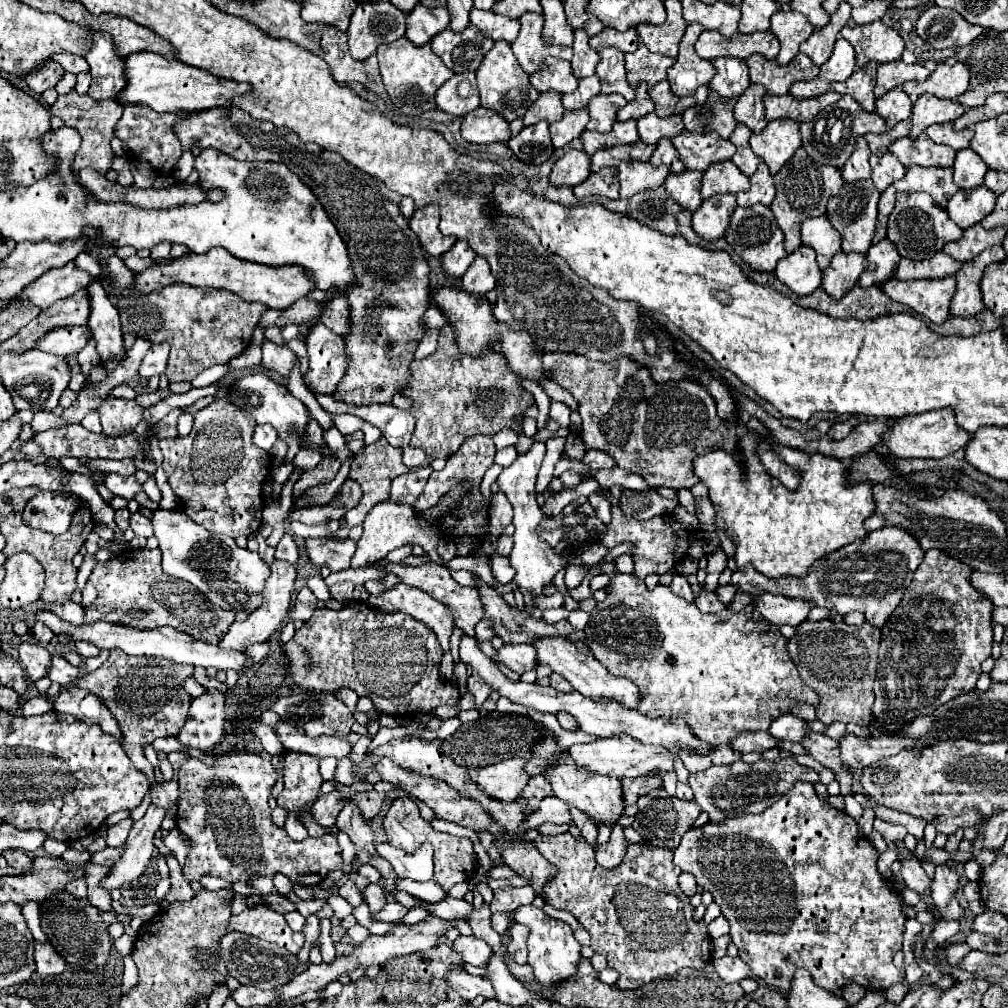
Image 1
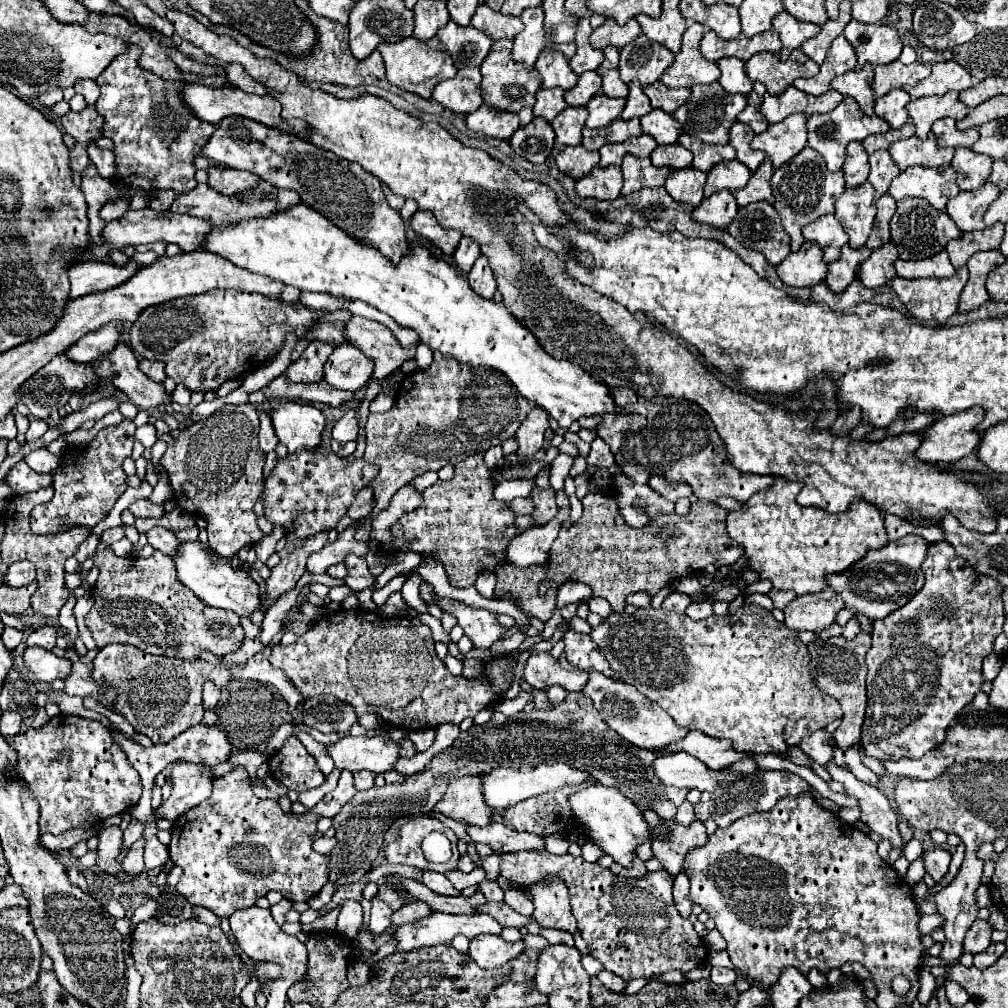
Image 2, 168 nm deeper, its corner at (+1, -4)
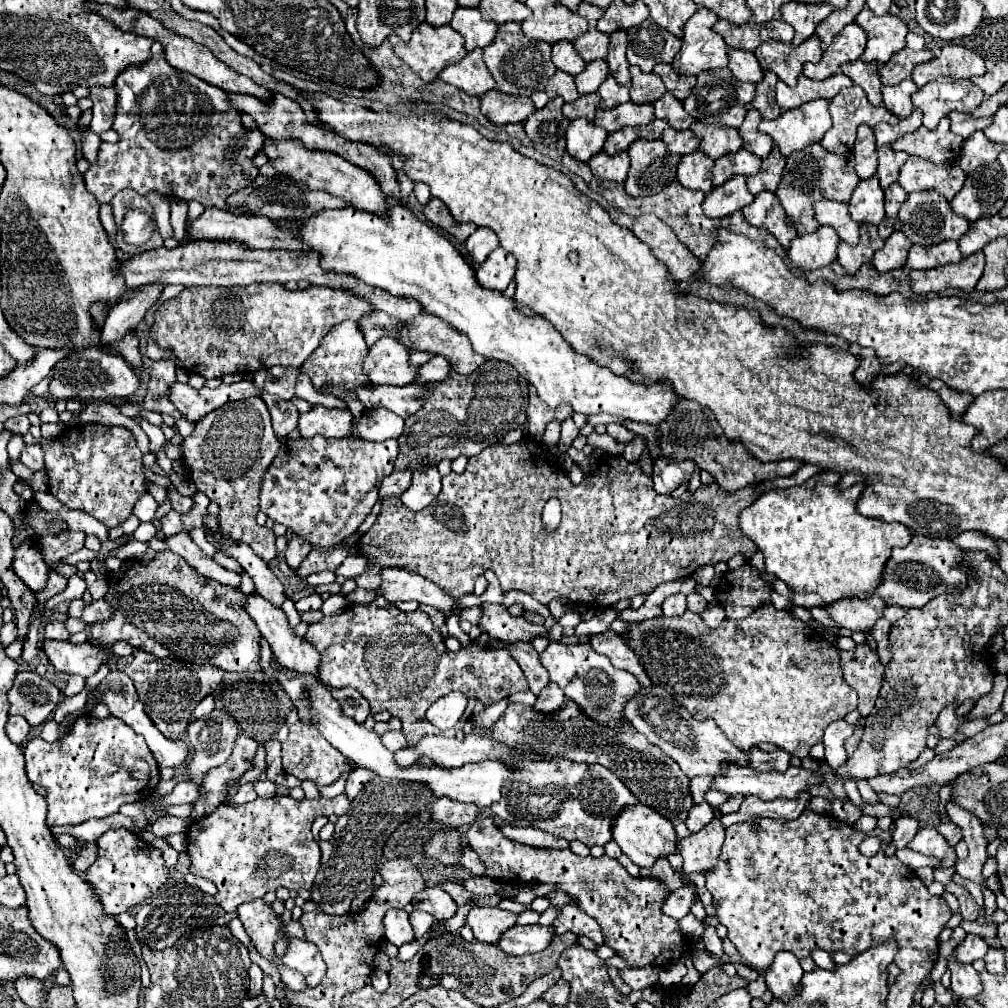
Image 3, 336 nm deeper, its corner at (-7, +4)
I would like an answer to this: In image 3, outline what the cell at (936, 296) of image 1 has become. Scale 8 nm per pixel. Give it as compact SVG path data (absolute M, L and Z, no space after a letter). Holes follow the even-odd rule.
M978 251L956 265L944 265L930 271L910 271L910 283L916 295L938 293L946 287L970 293L974 291L982 271L984 271L984 253Z

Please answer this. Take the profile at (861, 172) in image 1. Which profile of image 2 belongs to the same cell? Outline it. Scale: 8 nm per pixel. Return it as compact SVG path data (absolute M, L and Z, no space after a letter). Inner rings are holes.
M852 141L846 149L846 161L844 161L844 177L846 187L862 185L868 179L868 155L860 141Z

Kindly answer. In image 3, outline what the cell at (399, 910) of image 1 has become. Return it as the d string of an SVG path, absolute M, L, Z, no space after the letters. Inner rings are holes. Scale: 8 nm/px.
M426 887L412 899L414 909L426 911L436 919L450 919L456 913L456 903L442 887Z

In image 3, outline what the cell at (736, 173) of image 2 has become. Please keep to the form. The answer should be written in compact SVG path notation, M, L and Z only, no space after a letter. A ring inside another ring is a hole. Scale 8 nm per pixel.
M740 149L738 153L730 153L730 155L724 155L720 159L714 161L714 177L712 177L712 183L714 185L722 185L726 183L728 179L736 177L736 175L754 175L758 169L760 169L760 157L756 157L754 153L746 151L746 149Z

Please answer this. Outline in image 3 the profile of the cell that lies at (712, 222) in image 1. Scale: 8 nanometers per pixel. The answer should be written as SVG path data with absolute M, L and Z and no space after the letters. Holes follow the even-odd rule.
M740 175L740 177L726 181L720 187L714 187L706 195L702 209L708 217L722 219L722 217L728 217L728 215L740 211L742 207L746 207L748 203L752 203L752 199L754 197L746 189L746 177Z

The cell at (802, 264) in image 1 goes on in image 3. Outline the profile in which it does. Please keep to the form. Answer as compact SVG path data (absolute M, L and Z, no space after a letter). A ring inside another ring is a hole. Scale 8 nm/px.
M818 227L812 235L800 235L792 239L788 259L802 271L812 271L836 261L836 247L840 243L838 233L832 227Z

